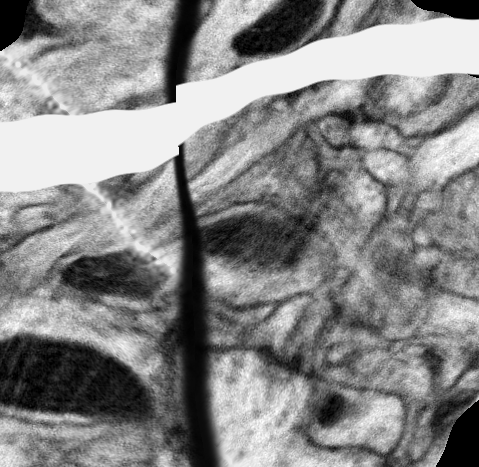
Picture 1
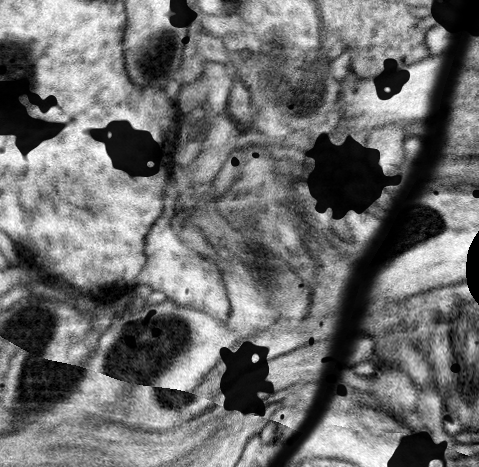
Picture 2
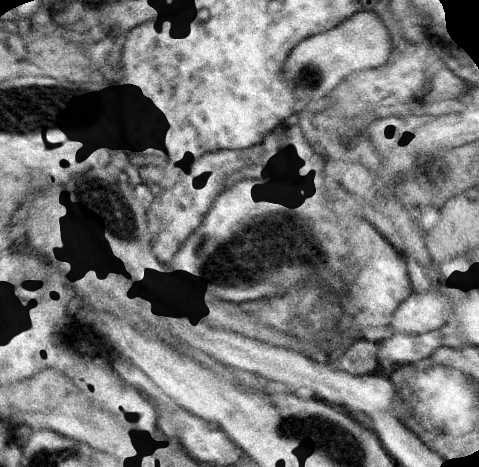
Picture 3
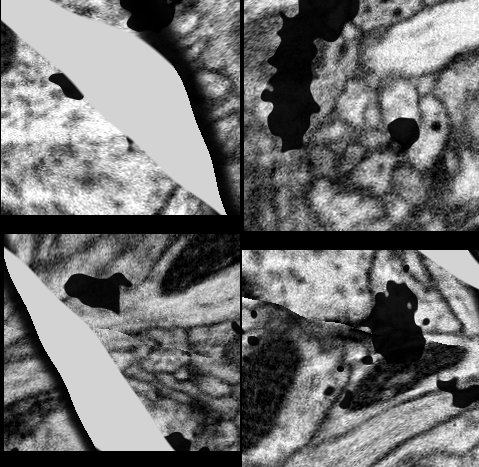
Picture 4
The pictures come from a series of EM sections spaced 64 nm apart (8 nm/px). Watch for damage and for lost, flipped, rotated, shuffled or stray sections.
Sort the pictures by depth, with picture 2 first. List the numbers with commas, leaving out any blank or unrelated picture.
2, 4, 1, 3

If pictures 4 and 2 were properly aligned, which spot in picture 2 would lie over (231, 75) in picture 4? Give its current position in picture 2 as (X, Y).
(258, 102)

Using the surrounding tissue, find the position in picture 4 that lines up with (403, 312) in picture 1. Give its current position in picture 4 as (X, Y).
(249, 45)

